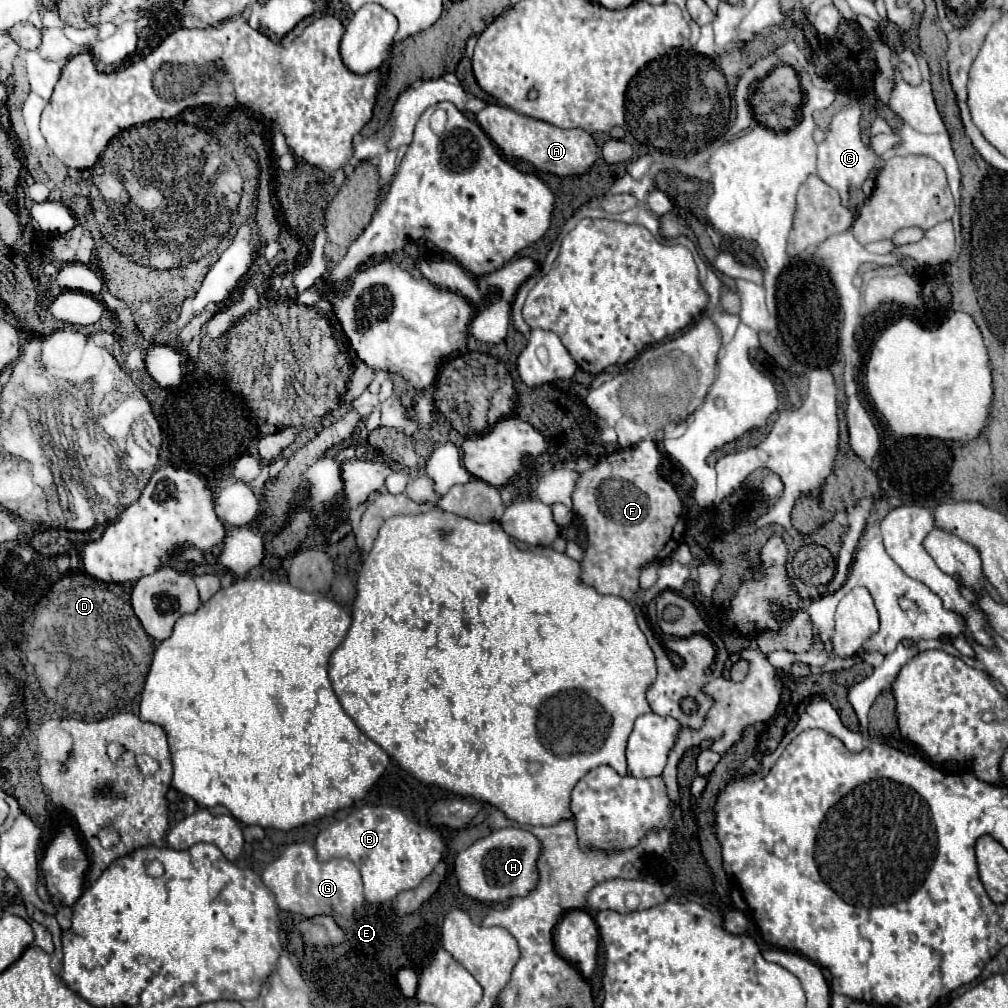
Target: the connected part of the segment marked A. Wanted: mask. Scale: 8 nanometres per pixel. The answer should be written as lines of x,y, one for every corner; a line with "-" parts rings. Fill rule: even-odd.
486,105
476,115
476,121
506,159
522,159
526,163
532,163
538,171
546,175
556,175
556,177
582,175
598,159
598,147
596,141
590,137
590,133
578,129
550,127
548,123
520,115
510,107

